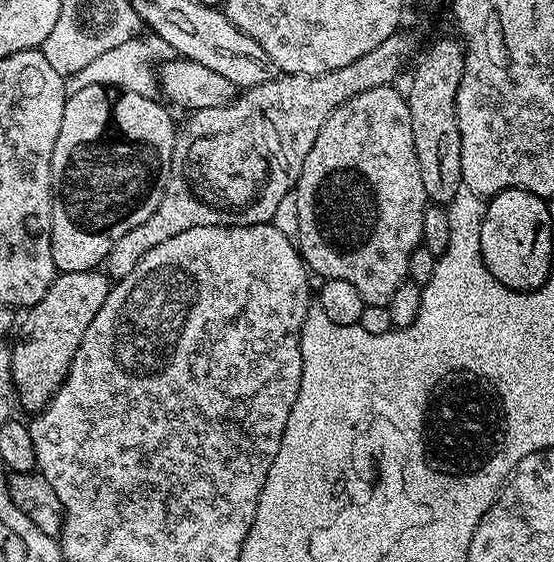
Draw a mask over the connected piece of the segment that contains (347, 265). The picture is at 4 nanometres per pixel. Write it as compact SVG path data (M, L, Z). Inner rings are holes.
M394 85L381 88L369 88L369 92L361 92L361 96L353 96L353 100L345 100L341 108L337 108L325 120L321 132L317 132L317 140L313 140L313 148L309 148L309 156L305 156L305 164L301 168L301 176L295 182L293 191L297 200L297 245L303 255L307 269L312 275L320 274L320 279L336 278L349 280L357 292L361 292L364 303L368 306L386 306L393 300L393 292L408 281L409 256L417 249L423 240L421 220L425 216L425 208L429 204L425 184L421 184L421 164L417 164L417 148L413 144L413 120L409 120L409 104L402 93L395 91Z

